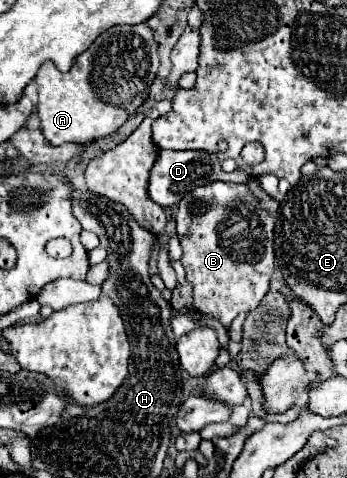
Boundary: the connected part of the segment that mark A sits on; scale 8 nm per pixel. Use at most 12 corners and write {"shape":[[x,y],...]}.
{"shape":[[147,23],[103,31],[67,73],[45,61],[51,145],[117,131],[159,67]]}

